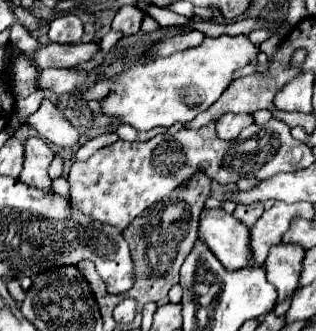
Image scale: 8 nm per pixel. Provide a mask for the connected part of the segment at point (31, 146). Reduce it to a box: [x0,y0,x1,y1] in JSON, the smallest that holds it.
[20,137,54,191]

